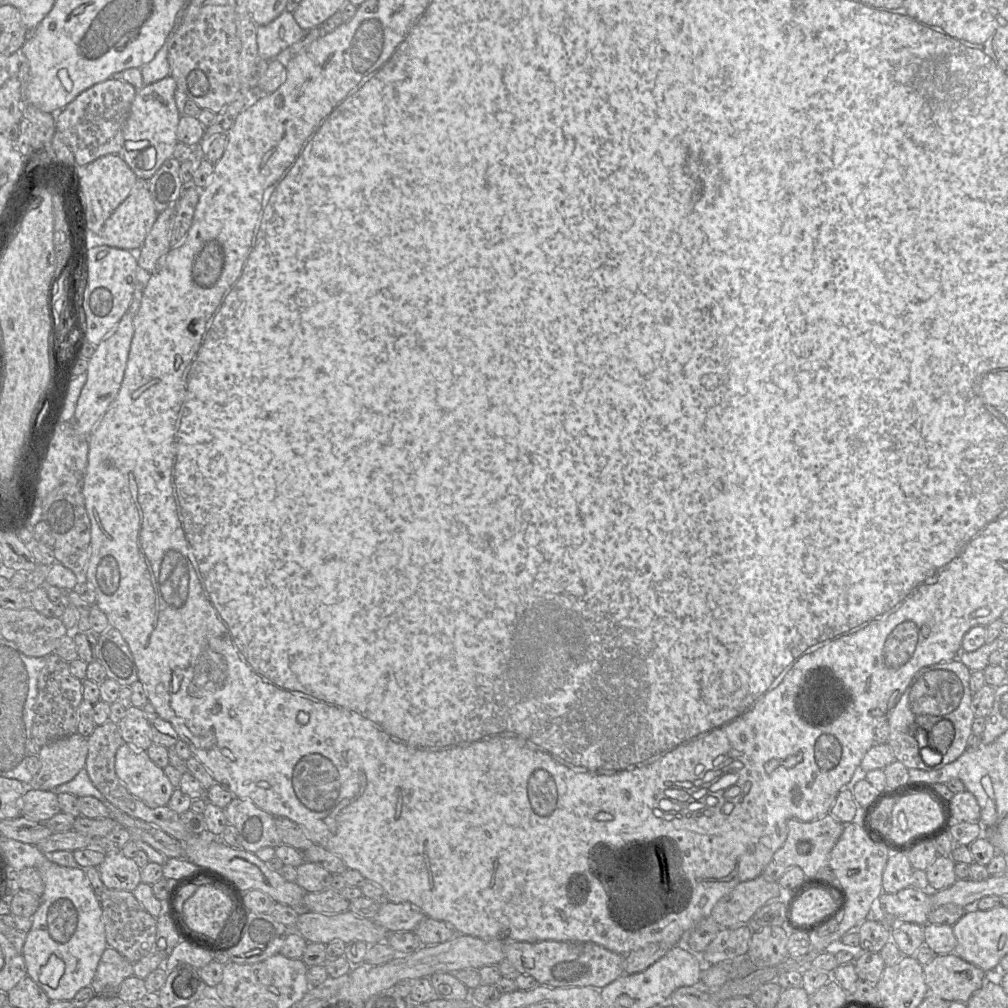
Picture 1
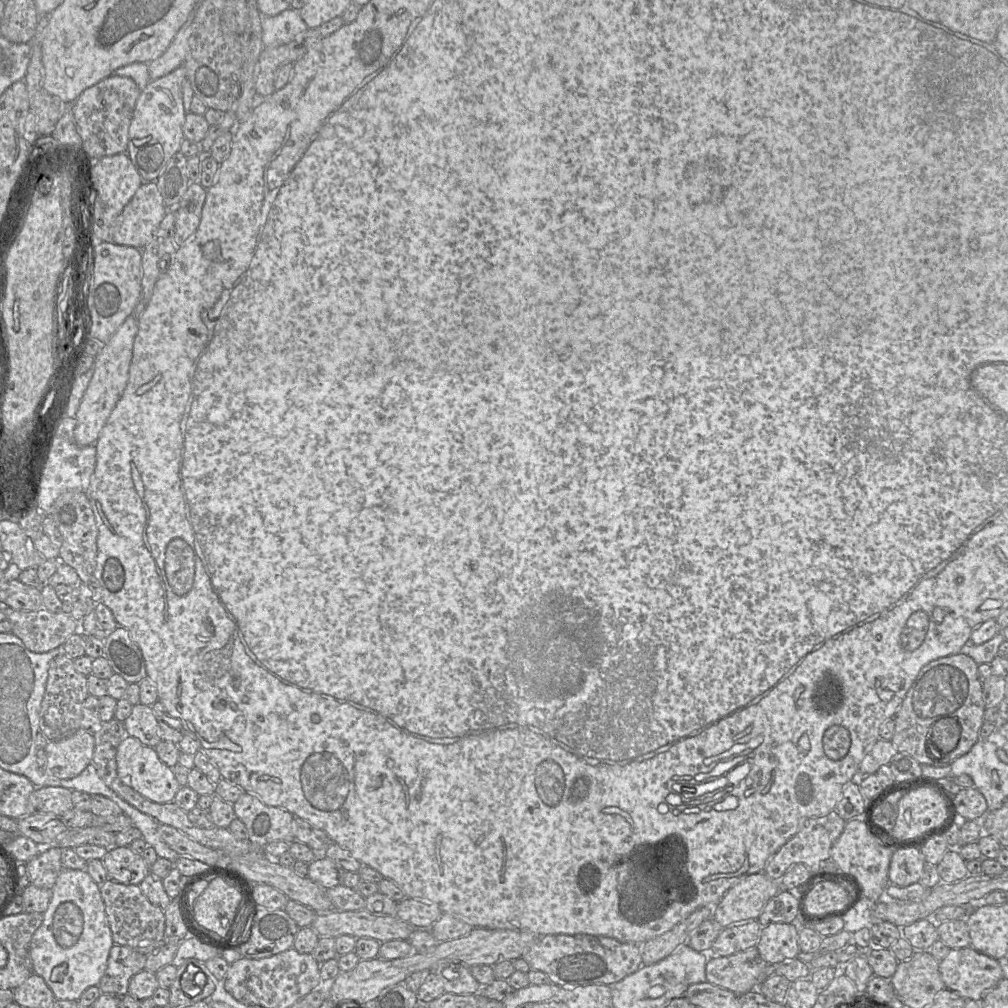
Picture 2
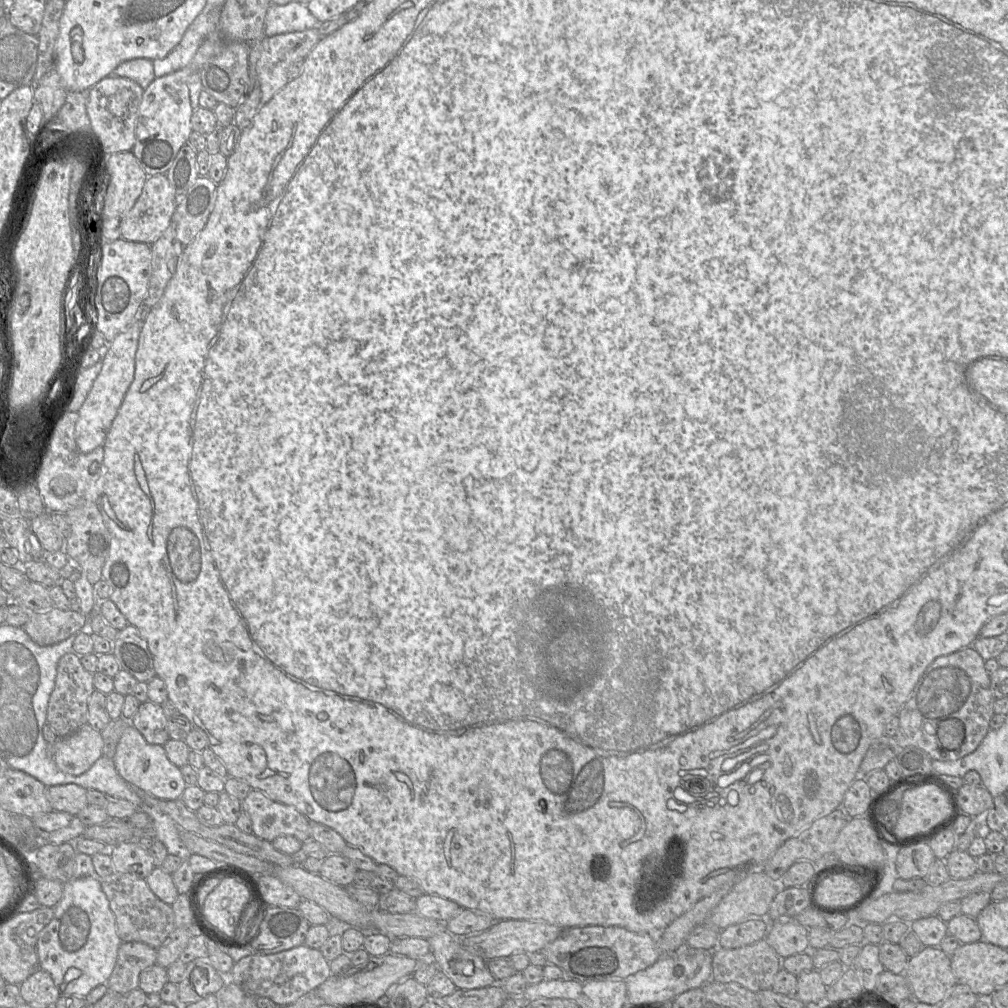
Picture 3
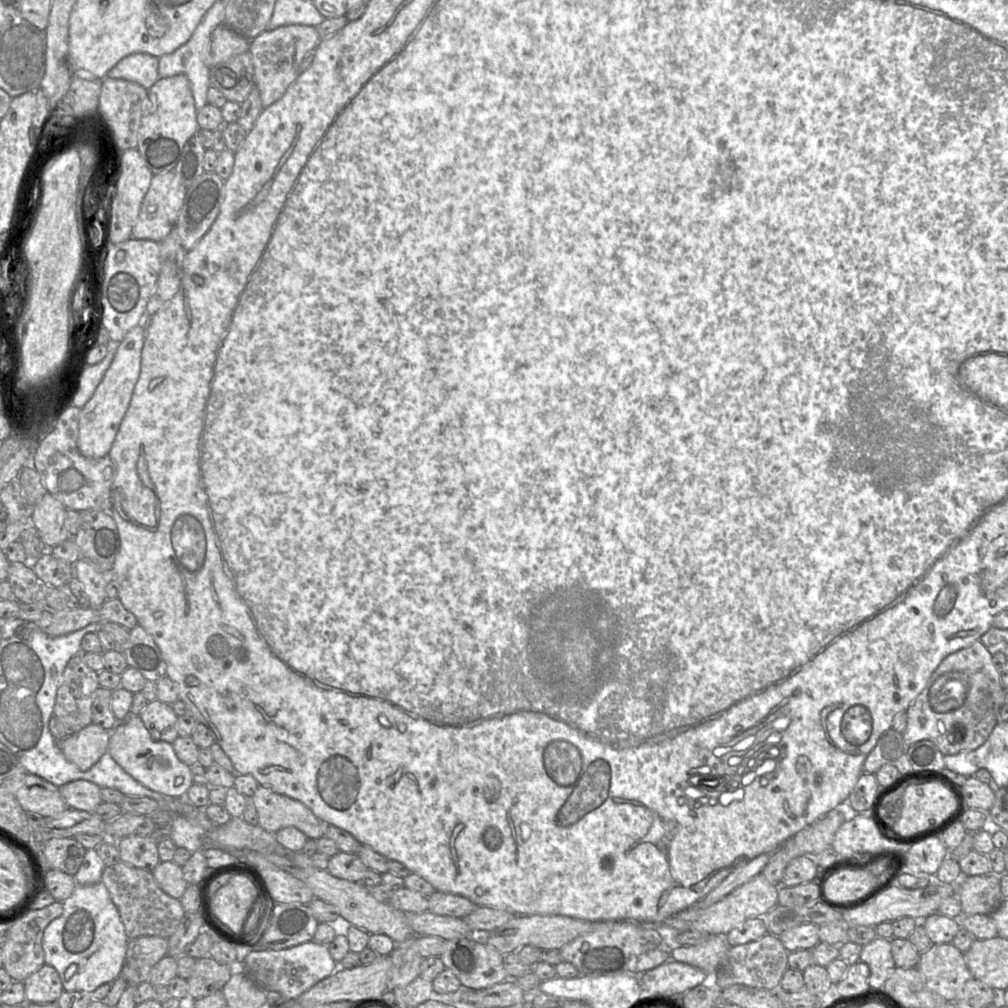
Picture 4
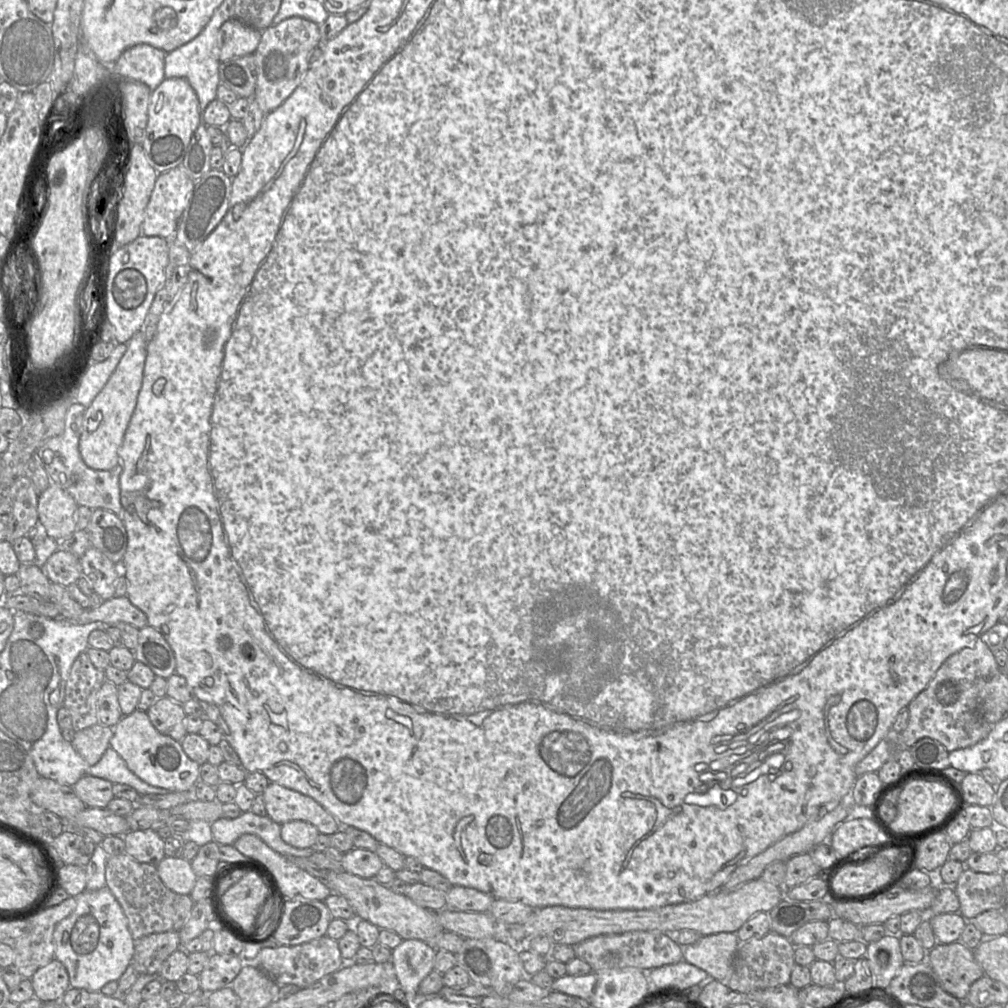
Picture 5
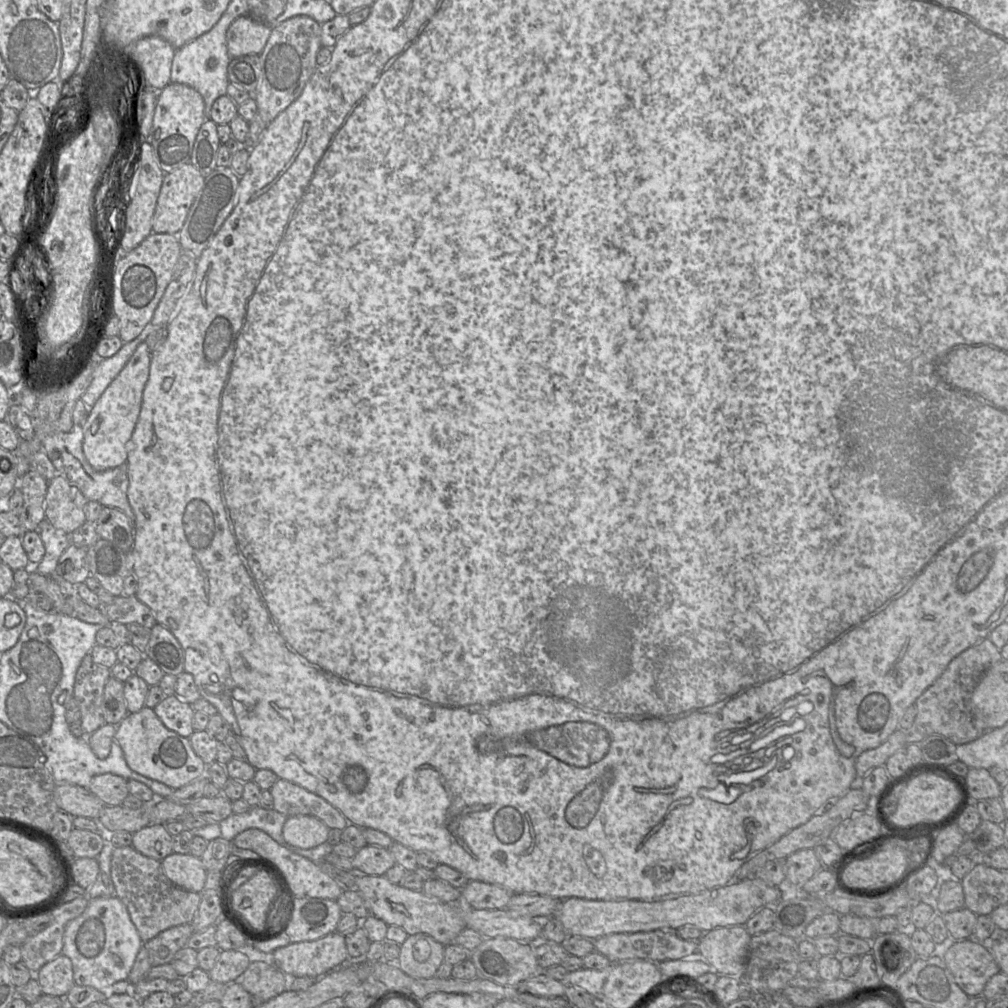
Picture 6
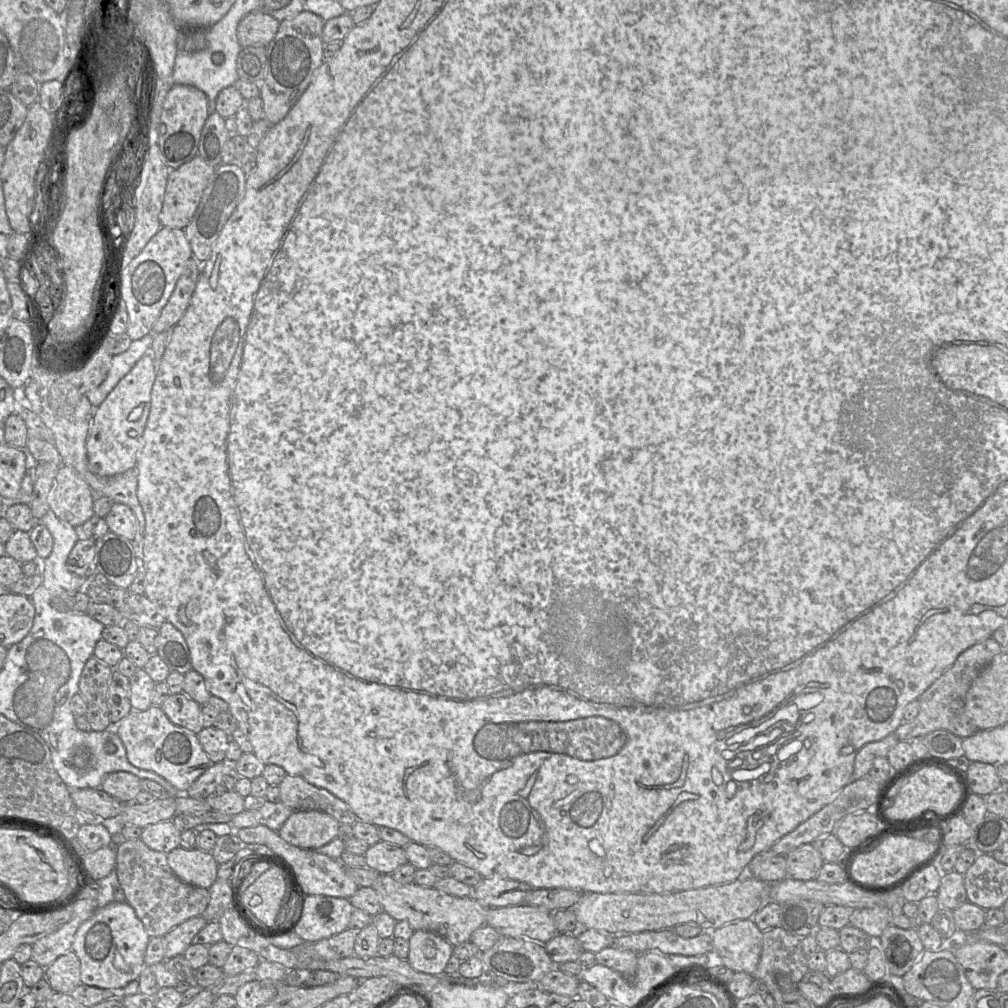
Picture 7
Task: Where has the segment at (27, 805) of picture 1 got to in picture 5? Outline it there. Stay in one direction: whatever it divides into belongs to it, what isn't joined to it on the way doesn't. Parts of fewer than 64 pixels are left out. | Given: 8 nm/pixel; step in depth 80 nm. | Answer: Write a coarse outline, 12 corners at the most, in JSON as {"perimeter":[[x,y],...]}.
{"perimeter":[[83,776],[71,787],[88,808],[106,808],[113,783]]}

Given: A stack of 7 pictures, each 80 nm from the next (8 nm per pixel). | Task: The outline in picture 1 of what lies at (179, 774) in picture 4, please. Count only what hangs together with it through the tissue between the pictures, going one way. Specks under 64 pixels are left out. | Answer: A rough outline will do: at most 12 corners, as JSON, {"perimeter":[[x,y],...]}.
{"perimeter":[[123,743],[115,772],[151,808],[175,788],[145,750]]}

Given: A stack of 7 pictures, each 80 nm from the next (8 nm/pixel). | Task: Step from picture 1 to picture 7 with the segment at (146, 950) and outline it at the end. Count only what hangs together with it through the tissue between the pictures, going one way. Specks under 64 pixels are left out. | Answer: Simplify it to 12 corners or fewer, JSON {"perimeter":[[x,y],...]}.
{"perimeter":[[140,839],[116,847],[126,902],[150,938],[201,916],[208,889],[181,881]]}

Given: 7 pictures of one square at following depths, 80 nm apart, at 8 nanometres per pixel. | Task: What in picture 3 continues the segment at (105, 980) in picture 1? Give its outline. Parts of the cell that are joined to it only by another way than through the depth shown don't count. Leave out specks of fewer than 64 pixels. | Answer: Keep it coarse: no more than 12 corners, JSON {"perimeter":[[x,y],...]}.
{"perimeter":[[123,942],[105,984],[120,996],[139,987],[156,964],[157,949]]}

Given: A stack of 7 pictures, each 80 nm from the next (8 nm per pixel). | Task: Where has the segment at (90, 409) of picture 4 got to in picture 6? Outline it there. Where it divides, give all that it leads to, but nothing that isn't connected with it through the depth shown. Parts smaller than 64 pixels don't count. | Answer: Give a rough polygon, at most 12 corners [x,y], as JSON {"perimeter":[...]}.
{"perimeter":[[144,341],[89,412],[95,471],[127,463],[151,352]]}

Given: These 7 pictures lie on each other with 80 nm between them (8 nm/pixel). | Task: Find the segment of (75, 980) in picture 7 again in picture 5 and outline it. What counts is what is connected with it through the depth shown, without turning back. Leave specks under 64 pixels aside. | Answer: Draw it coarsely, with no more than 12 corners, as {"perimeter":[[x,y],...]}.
{"perimeter":[[53,959],[30,978],[43,1003],[61,1002],[70,988],[66,967]]}

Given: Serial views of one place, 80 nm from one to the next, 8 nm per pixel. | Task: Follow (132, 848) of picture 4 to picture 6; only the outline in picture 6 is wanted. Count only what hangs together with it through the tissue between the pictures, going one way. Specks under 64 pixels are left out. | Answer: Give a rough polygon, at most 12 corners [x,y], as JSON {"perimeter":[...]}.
{"perimeter":[[165,825],[133,833],[131,846],[162,861],[173,853],[173,836]]}

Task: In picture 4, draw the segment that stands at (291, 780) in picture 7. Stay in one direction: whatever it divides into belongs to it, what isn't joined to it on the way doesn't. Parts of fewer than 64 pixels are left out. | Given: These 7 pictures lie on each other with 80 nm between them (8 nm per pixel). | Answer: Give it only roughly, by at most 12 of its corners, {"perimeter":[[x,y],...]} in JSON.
{"perimeter":[[259,786],[249,798],[258,825],[295,827],[308,839],[330,825],[302,802]]}

